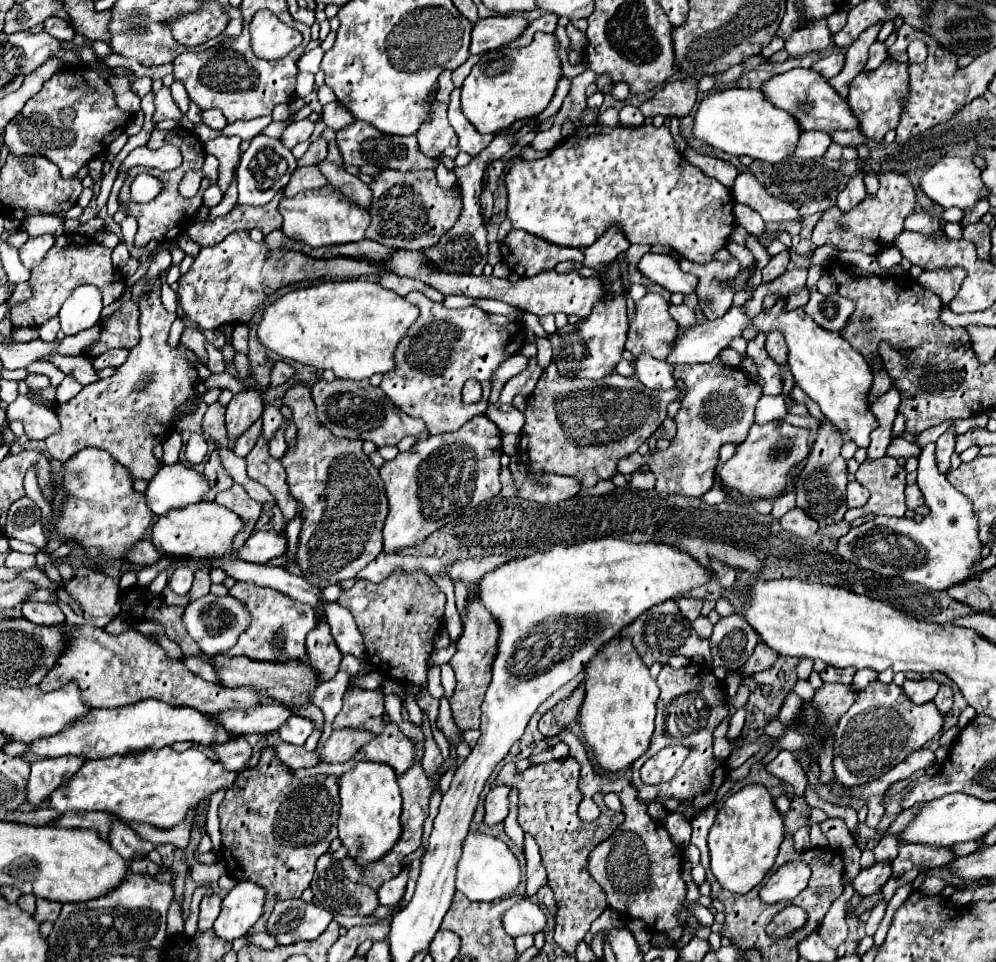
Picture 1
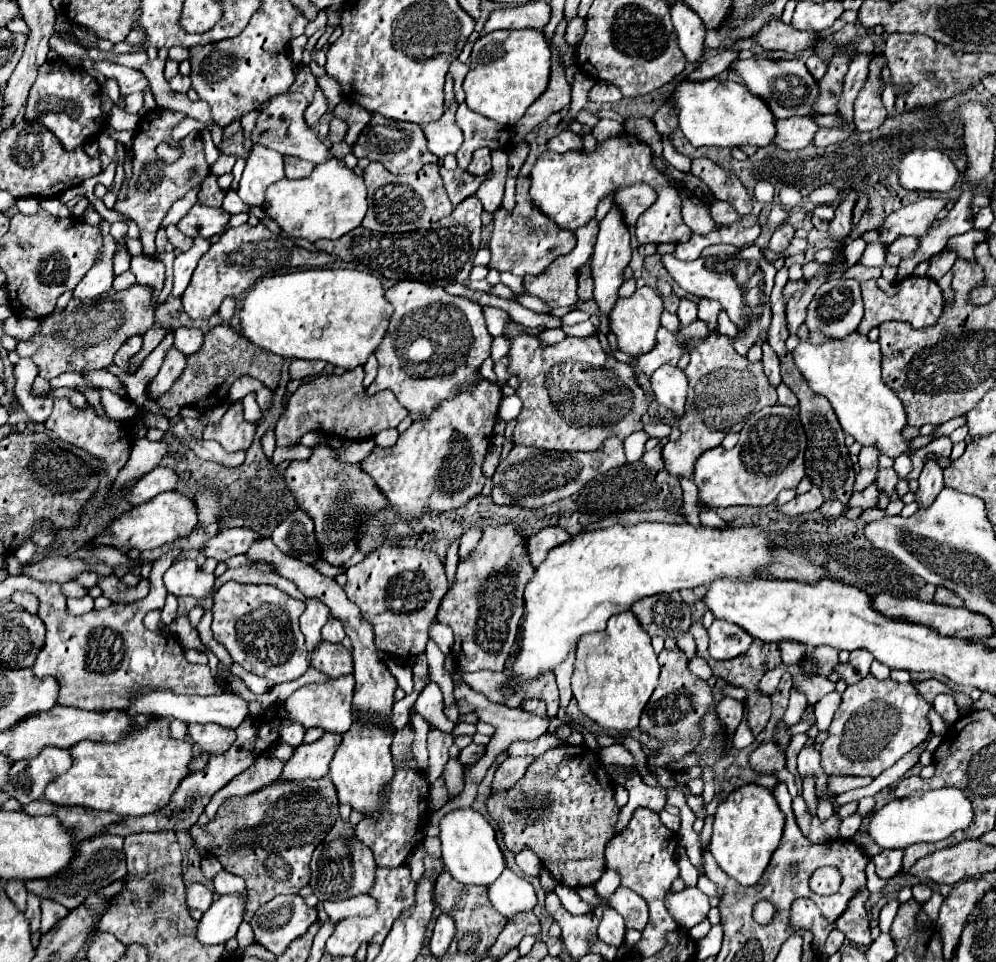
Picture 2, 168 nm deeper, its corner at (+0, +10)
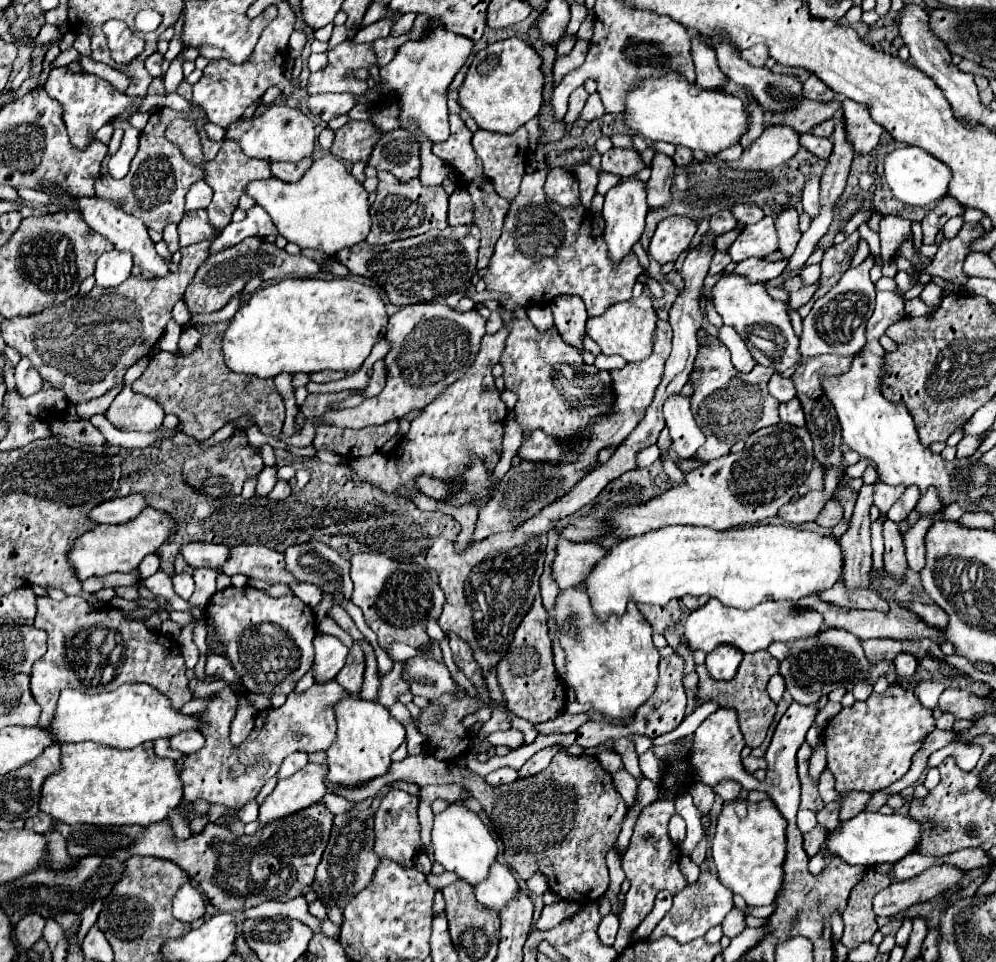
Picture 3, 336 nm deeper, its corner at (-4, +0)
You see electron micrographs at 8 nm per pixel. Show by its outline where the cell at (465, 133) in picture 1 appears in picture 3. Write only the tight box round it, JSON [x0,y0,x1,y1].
[472,128,528,204]

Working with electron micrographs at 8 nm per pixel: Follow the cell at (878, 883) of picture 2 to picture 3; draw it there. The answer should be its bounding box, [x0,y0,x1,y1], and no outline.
[874,864,966,916]

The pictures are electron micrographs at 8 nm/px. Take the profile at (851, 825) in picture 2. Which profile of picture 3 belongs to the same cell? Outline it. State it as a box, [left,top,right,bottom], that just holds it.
[810,850,834,874]

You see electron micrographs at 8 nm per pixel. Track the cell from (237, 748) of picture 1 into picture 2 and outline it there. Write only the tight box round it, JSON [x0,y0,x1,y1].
[188,724,236,752]

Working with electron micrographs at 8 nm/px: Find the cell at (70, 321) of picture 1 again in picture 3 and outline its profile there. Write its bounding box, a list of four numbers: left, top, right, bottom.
[96,252,132,288]

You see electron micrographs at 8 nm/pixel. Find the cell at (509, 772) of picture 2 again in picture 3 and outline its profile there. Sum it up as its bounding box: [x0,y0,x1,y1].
[518,746,558,778]

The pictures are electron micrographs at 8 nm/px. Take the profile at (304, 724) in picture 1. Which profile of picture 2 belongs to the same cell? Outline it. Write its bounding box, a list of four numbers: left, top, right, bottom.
[280,724,304,748]

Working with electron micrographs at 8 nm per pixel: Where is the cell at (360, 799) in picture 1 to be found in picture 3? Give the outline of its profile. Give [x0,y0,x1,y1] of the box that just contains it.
[326,696,404,788]

